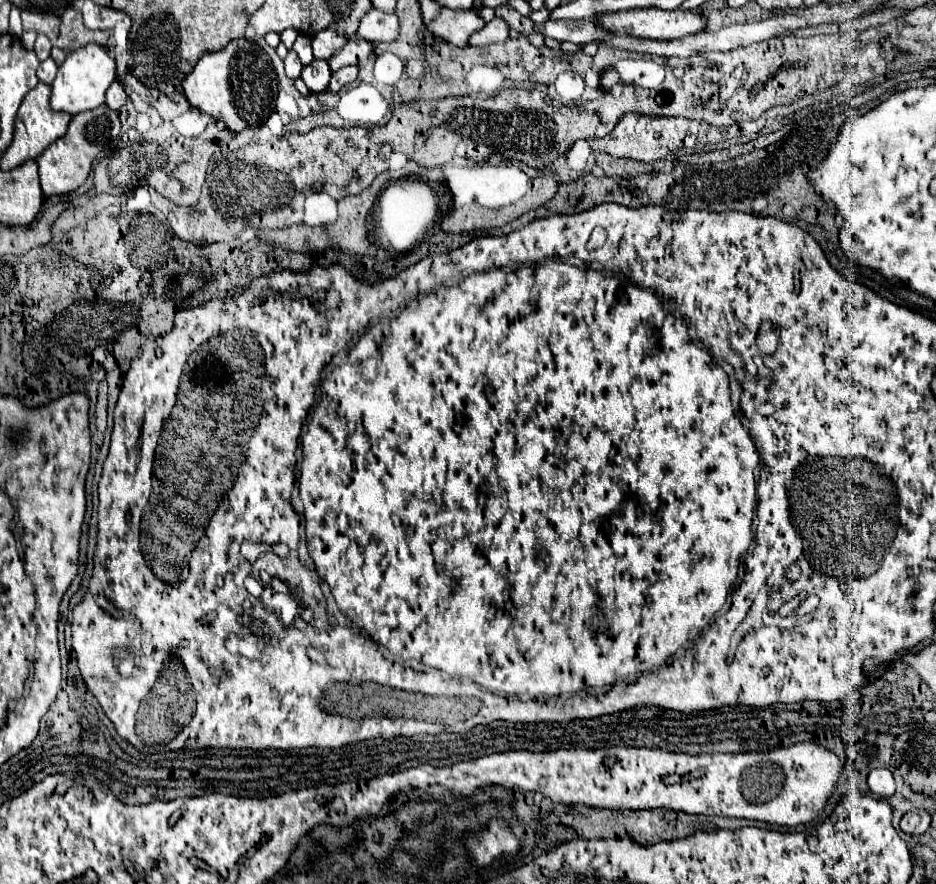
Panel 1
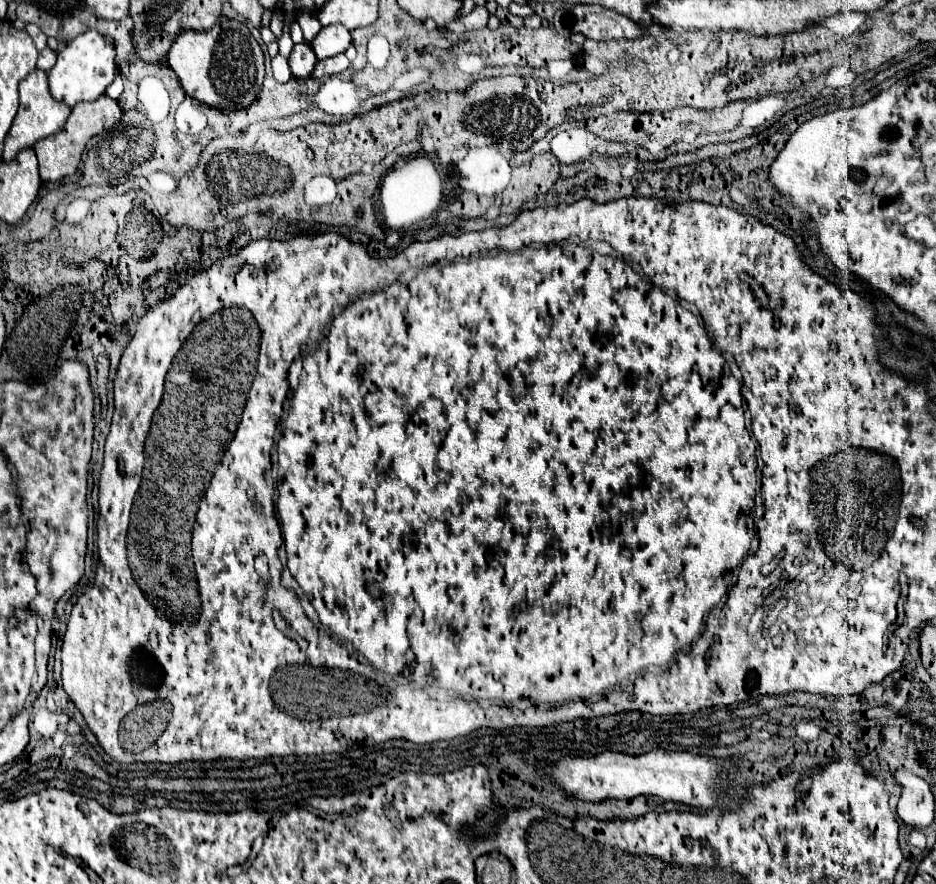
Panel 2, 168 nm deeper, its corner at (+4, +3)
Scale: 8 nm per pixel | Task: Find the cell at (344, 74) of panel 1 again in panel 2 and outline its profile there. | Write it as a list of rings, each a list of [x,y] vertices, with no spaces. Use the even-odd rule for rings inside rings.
[[[340,53],[340,55],[334,55],[334,57],[330,57],[330,59],[322,59],[322,61],[318,61],[316,67],[314,67],[312,77],[316,77],[316,79],[330,77],[330,75],[336,75],[336,73],[346,71],[348,65],[350,65],[348,57],[346,57],[344,53]]]

